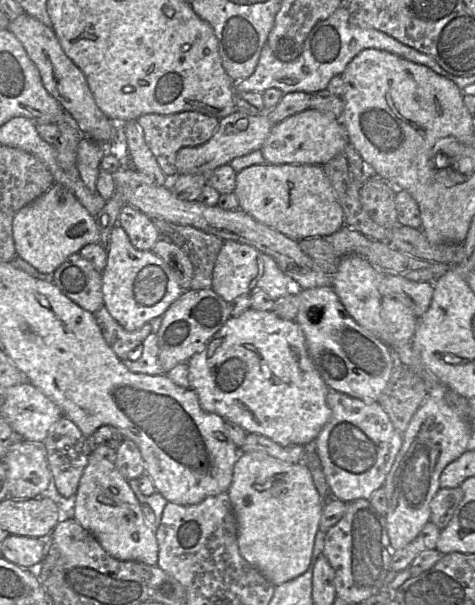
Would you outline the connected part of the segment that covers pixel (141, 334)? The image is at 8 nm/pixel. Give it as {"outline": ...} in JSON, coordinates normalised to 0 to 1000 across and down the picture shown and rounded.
{"outline":[[[219,504],[196,519],[221,564],[244,588],[255,597],[265,593],[284,597],[291,585],[278,580],[291,575],[320,549],[318,534],[307,534],[293,545],[272,549],[238,527]]]}

